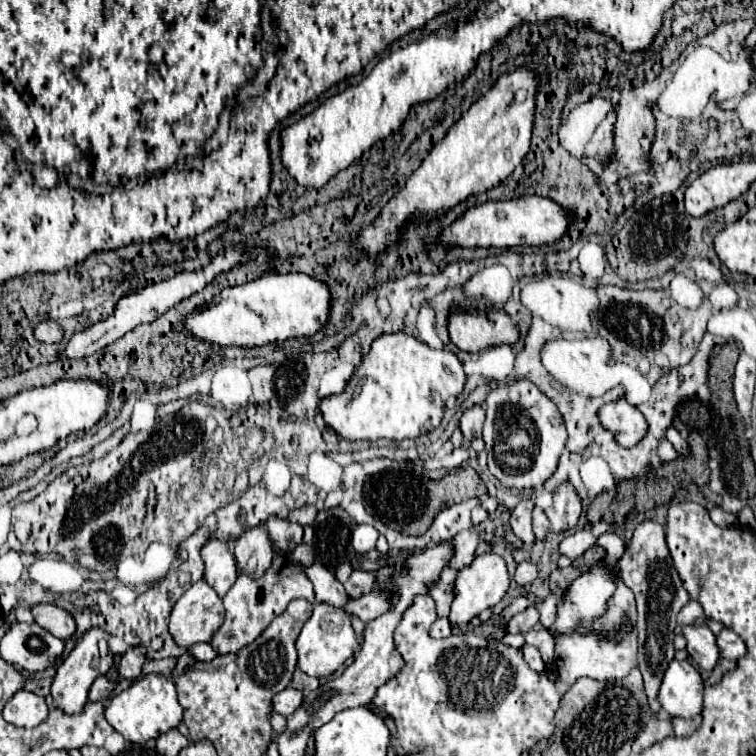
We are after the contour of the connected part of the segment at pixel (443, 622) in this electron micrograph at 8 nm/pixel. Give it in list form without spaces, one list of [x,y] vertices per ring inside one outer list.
[[[443,617],[443,619],[437,619],[431,629],[429,629],[429,635],[431,637],[449,637],[451,635],[451,625],[449,621]]]

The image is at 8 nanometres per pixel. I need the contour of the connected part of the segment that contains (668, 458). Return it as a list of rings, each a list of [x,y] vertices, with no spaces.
[[[667,439],[661,441],[661,445],[657,447],[657,455],[659,455],[659,459],[661,459],[663,463],[671,463],[671,461],[677,459],[677,451],[675,451],[675,447],[673,447]]]

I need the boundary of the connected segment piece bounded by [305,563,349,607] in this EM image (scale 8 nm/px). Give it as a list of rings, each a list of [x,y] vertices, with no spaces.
[[[315,563],[309,569],[305,569],[305,573],[315,587],[315,595],[317,595],[319,603],[327,603],[327,605],[333,605],[333,607],[343,607],[343,603],[349,601],[349,595],[345,591],[345,587],[325,567]]]

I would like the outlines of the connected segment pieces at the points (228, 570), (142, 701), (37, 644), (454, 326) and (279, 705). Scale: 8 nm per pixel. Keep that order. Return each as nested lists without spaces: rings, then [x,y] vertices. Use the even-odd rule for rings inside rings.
[[[211,539],[201,549],[205,561],[205,581],[217,591],[223,599],[237,579],[237,565],[227,543]]]
[[[151,673],[133,681],[129,689],[115,695],[105,709],[109,725],[119,731],[131,743],[145,743],[147,739],[157,739],[161,733],[175,729],[183,721],[183,707],[177,701],[175,683],[163,675]]]
[[[15,623],[1,639],[1,657],[31,673],[51,667],[63,655],[63,649],[65,641],[37,623]]]
[[[453,311],[449,317],[451,341],[469,353],[483,351],[495,345],[515,345],[519,329],[505,311],[489,313],[461,313]]]
[[[287,687],[273,697],[275,713],[285,715],[285,717],[289,717],[295,709],[299,709],[301,703],[303,703],[303,693],[299,689],[293,689],[293,687]]]

